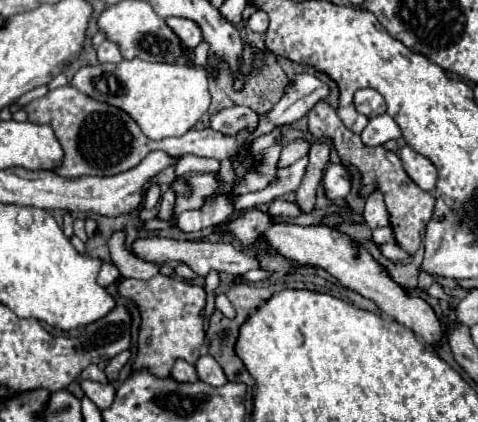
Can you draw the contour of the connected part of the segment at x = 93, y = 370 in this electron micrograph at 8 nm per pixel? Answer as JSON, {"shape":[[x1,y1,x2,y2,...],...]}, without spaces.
{"shape":[[89,365,89,367,85,367,85,369,81,371,79,379,91,379,91,381,107,383,107,377,105,377,105,373,103,373,103,371,101,371,97,365]]}

